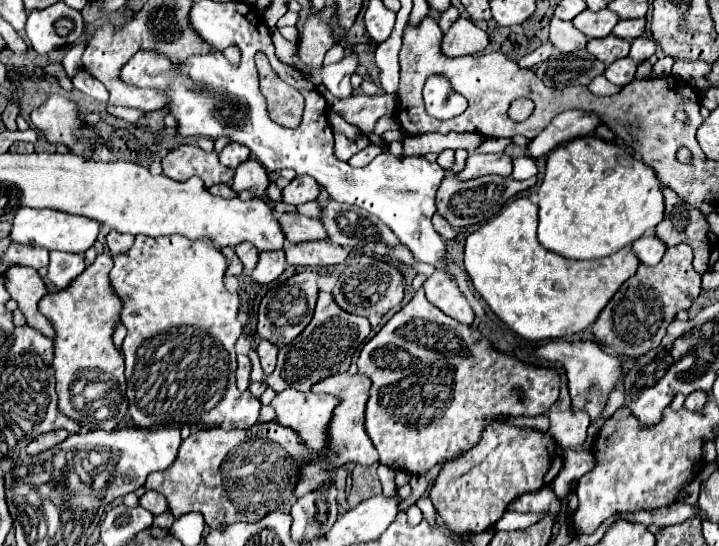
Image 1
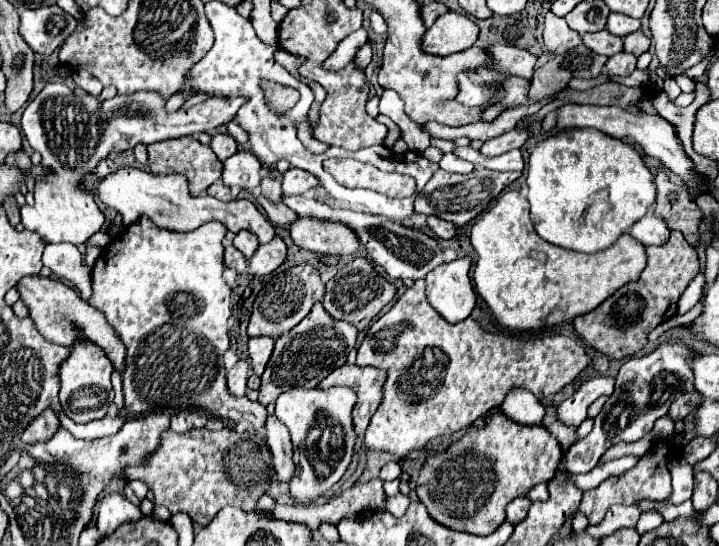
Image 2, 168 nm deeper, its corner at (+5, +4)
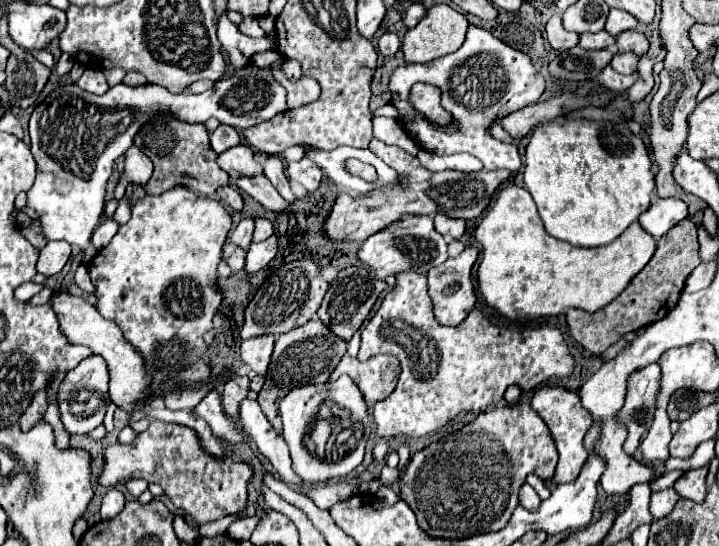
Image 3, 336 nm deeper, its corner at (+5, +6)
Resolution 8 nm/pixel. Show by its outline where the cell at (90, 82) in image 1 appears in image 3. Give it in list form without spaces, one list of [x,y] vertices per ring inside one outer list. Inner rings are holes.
[[[87,68],[83,72],[83,76],[77,80],[77,86],[83,88],[83,90],[87,90],[87,92],[93,92],[93,94],[105,94],[109,90],[103,72],[91,70],[91,68]]]

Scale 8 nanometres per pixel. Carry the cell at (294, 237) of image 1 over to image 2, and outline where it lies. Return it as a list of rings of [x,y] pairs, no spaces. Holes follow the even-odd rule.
[[[255,196],[255,198],[261,204],[261,208],[267,212],[267,218],[275,226],[289,226],[297,218],[297,214],[291,208],[287,208],[283,202],[271,202],[271,200],[263,198],[263,196]]]

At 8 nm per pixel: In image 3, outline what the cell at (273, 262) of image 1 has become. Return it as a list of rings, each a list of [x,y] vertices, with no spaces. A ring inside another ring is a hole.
[[[273,234],[265,242],[251,244],[247,250],[247,262],[245,262],[245,272],[259,272],[263,270],[277,254],[277,236]]]

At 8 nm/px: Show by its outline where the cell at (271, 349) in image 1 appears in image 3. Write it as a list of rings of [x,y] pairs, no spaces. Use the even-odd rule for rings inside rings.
[[[255,336],[255,338],[241,342],[243,362],[249,364],[251,370],[259,376],[263,376],[267,372],[269,358],[273,352],[273,342],[275,342],[275,338],[271,338],[271,336]]]

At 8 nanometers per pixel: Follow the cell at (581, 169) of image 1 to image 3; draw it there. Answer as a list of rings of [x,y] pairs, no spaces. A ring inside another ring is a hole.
[[[557,120],[557,122],[547,122],[543,126],[537,126],[533,130],[531,142],[527,144],[525,186],[537,204],[545,230],[557,240],[565,240],[573,246],[583,246],[583,248],[595,248],[613,242],[639,216],[641,216],[639,224],[655,240],[665,236],[675,224],[687,218],[687,204],[679,202],[677,198],[665,198],[665,200],[655,198],[653,204],[649,206],[655,188],[655,174],[651,170],[651,158],[647,154],[647,146],[641,140],[641,136],[631,134],[627,126],[615,122],[589,122],[589,120],[559,122]]]

